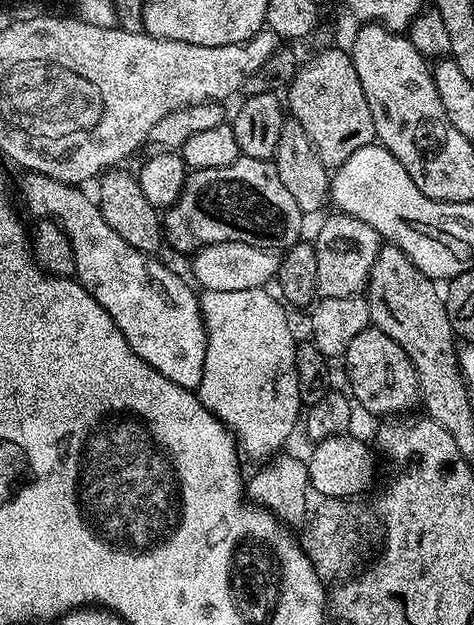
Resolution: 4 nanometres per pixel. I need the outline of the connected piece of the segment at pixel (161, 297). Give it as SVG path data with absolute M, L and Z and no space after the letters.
M25 171L24 177L20 180L20 196L24 199L24 204L36 216L48 216L44 218L54 218L55 223L59 225L65 236L72 242L72 257L76 263L74 273L75 279L79 280L80 285L90 292L98 303L102 306L102 310L106 310L106 314L110 314L110 318L114 318L114 322L118 326L118 330L122 330L122 334L126 338L126 342L134 350L134 354L138 354L138 358L142 358L150 366L154 366L154 370L158 370L160 374L166 378L170 378L172 382L178 386L189 390L199 389L202 382L202 374L204 373L204 358L206 346L208 345L207 333L204 331L204 317L200 314L200 296L192 293L193 285L187 279L183 280L176 272L171 272L166 265L160 260L155 260L152 256L147 256L147 251L135 248L130 242L126 242L126 238L122 238L122 234L118 234L110 226L110 222L106 222L106 218L102 218L100 213L100 205L95 199L92 200L86 193L75 184L63 184L61 180L56 180L53 176L44 176L41 172Z

